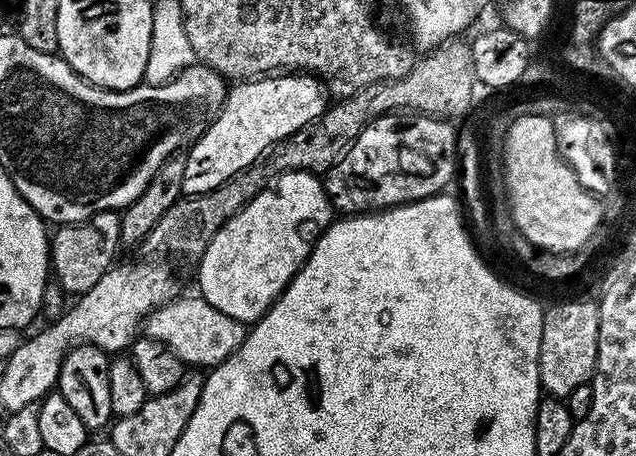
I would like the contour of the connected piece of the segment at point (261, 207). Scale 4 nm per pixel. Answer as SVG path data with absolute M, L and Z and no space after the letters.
M282 173L212 235L197 262L197 292L216 311L224 311L232 319L247 323L259 321L310 258L314 244L331 220L330 196L319 174Z

